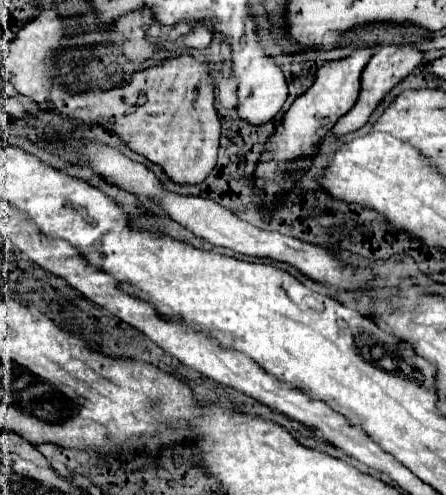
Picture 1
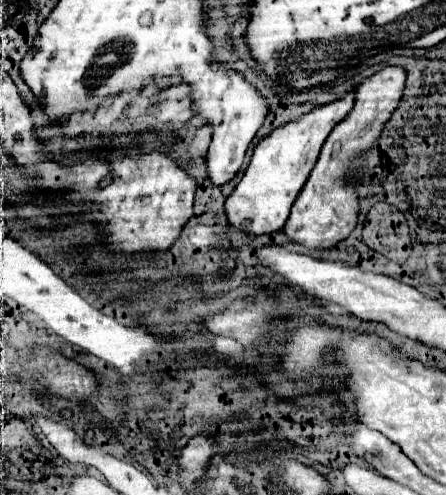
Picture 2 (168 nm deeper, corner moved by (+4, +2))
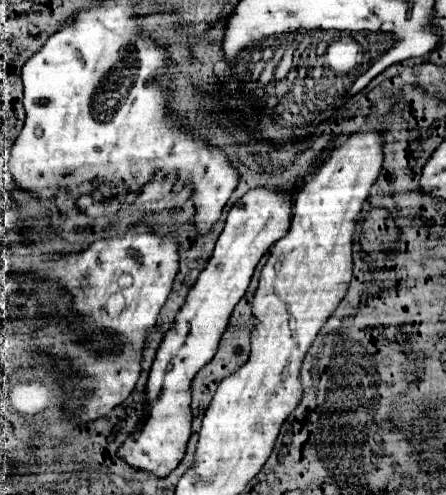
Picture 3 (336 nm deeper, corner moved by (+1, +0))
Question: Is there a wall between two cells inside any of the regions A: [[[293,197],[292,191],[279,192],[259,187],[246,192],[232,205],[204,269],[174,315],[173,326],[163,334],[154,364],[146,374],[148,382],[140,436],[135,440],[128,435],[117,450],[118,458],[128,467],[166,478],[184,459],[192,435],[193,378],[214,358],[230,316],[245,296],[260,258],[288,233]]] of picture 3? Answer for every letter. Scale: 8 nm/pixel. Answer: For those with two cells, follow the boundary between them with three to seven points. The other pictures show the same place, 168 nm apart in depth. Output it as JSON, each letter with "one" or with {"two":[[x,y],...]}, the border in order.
{"A":"one"}

